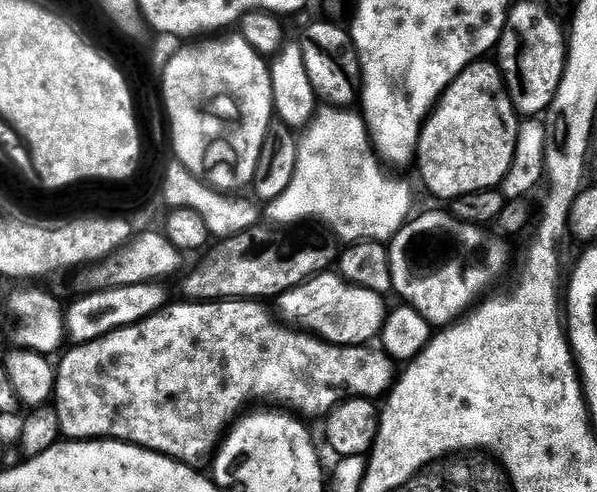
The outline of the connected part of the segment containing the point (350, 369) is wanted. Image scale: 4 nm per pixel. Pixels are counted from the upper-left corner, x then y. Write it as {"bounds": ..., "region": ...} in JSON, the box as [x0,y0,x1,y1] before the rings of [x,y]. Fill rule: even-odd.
{"bounds":[55,300,395,468],"region":[[[181,300],[178,306],[166,305],[164,310],[157,311],[150,318],[144,318],[130,326],[119,328],[99,340],[73,344],[60,355],[61,363],[56,363],[57,388],[55,391],[55,409],[59,416],[61,433],[69,440],[112,440],[115,442],[132,442],[145,450],[154,450],[157,454],[166,454],[184,466],[205,468],[210,465],[216,455],[227,431],[242,417],[243,411],[252,402],[278,402],[278,407],[288,408],[294,415],[302,419],[324,419],[346,398],[367,398],[381,400],[393,389],[395,381],[395,363],[384,350],[372,345],[336,346],[323,338],[309,332],[302,332],[284,321],[278,320],[261,300],[222,300],[219,302],[194,302]]]}

